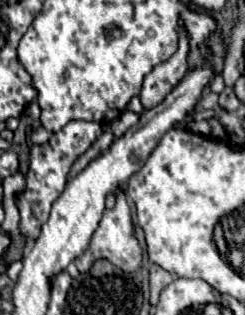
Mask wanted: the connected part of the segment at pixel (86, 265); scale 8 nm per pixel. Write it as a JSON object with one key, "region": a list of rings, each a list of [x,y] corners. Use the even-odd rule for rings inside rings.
{"region":[[[119,192],[117,194],[117,204],[115,208],[111,210],[105,210],[103,218],[101,218],[101,224],[99,228],[95,230],[93,238],[91,238],[91,244],[89,248],[85,250],[85,254],[81,254],[75,264],[79,268],[79,272],[89,272],[91,270],[91,264],[99,258],[105,258],[105,260],[111,260],[111,264],[115,264],[117,268],[125,270],[125,272],[135,272],[141,264],[141,248],[139,248],[139,242],[133,234],[133,224],[131,224],[131,212],[129,212],[129,204],[125,200],[125,194]]]}

